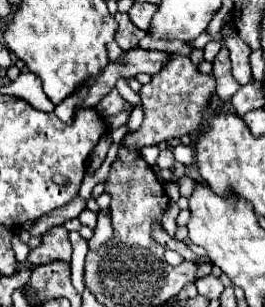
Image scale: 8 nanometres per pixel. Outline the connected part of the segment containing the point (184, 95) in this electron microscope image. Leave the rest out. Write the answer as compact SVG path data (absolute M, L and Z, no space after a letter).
M169 55L169 61L163 65L163 69L151 77L147 85L141 87L139 95L143 101L143 125L135 133L127 133L121 139L121 147L129 149L141 149L145 145L157 145L161 141L167 141L171 137L183 137L193 135L201 131L201 125L205 123L205 109L209 103L209 97L213 95L215 79L211 75L203 75L195 69L189 57L185 55Z

